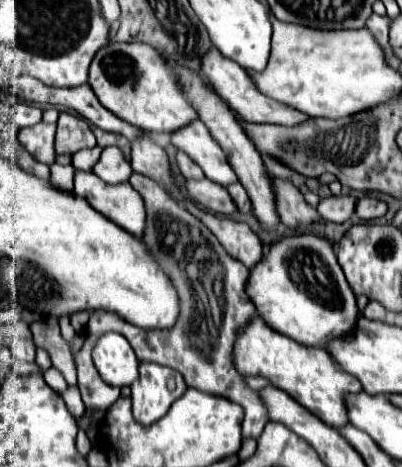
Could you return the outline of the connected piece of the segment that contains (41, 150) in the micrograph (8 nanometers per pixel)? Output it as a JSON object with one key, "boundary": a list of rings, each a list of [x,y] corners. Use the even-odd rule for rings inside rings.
{"boundary":[[[37,123],[33,127],[25,127],[19,131],[19,139],[23,147],[41,163],[53,165],[55,163],[55,149],[53,149],[53,139],[55,139],[55,125],[49,123]]]}

